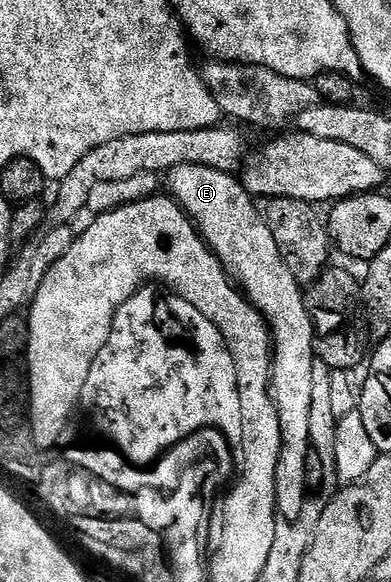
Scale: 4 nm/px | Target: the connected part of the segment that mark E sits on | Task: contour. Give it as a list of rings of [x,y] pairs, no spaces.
[[[178,166],[169,172],[170,195],[175,199],[189,219],[196,224],[212,254],[219,259],[228,278],[244,292],[256,310],[259,311],[272,336],[272,377],[270,390],[272,403],[276,406],[278,421],[282,429],[282,449],[278,457],[278,469],[274,473],[274,489],[276,490],[276,510],[279,518],[284,521],[296,521],[304,511],[304,498],[310,495],[306,485],[306,453],[310,449],[310,396],[314,381],[312,368],[314,366],[314,328],[312,318],[304,304],[305,292],[302,285],[290,273],[282,253],[278,249],[278,241],[274,241],[274,233],[266,229],[266,221],[262,221],[260,211],[256,208],[256,199],[249,195],[243,183],[231,172],[210,169],[209,166]]]

